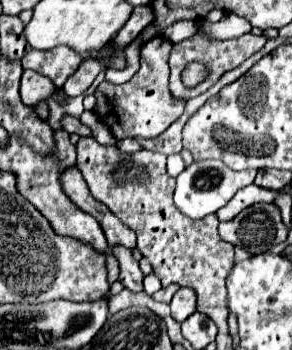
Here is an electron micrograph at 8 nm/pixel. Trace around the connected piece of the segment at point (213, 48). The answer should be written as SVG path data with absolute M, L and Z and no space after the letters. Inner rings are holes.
M197 32L195 36L179 42L179 44L173 44L173 50L171 50L171 56L169 56L169 68L171 68L171 76L169 76L169 92L175 100L189 100L193 96L199 96L205 92L205 84L213 86L225 72L237 68L239 64L243 64L249 56L253 56L255 52L259 52L263 46L265 46L267 38L265 36L253 36L253 34L243 34L239 38L231 38L231 40L217 40L217 38L211 38L209 34L203 34L203 32ZM193 60L199 60L199 62L205 62L211 70L209 78L205 82L201 82L199 86L195 88L185 88L183 82L181 82L181 72L185 68L185 64L193 62Z

